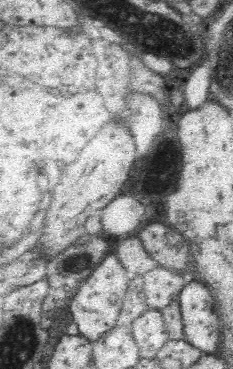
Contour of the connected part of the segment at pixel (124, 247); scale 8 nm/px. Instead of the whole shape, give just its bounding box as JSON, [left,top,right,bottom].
[114,234,156,283]

